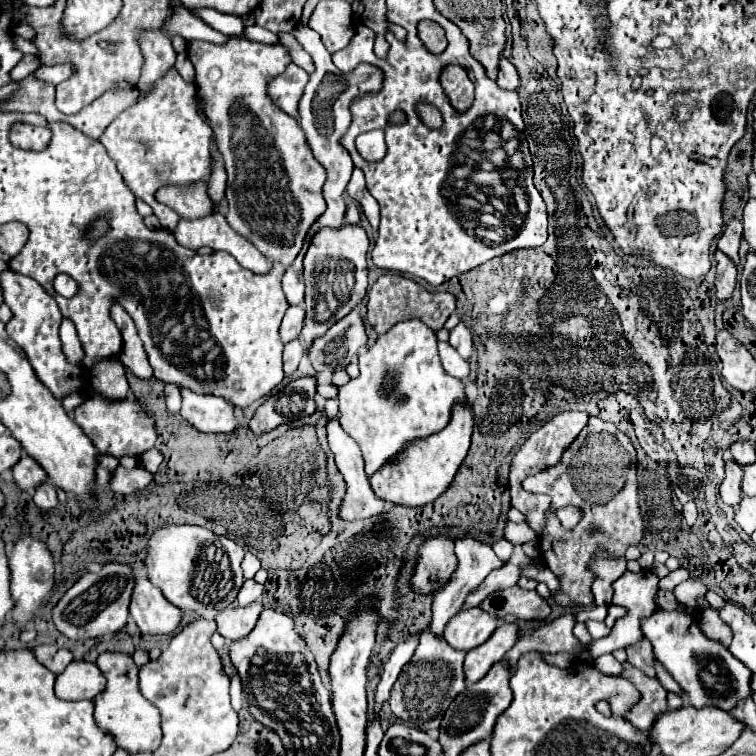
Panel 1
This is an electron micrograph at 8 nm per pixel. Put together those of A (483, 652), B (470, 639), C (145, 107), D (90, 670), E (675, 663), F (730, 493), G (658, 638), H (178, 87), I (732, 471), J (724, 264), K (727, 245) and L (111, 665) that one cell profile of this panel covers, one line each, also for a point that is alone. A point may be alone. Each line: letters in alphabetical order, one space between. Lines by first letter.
A
B
C H
D
E G
F I
J
K
L

